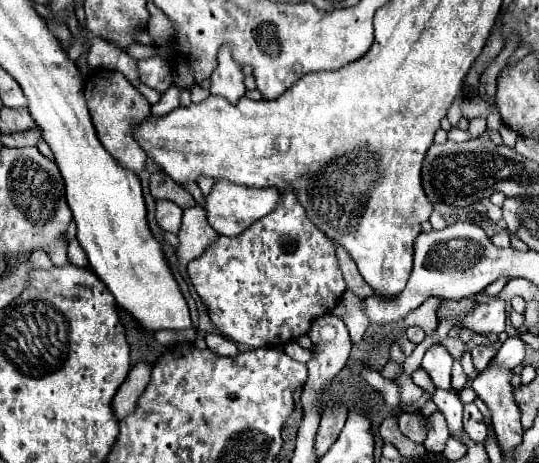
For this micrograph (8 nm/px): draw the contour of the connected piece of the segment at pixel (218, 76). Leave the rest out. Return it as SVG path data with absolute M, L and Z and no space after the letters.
M223 46L217 56L219 64L211 74L211 94L227 98L231 104L235 104L241 96L245 96L245 84L243 84L243 72L241 66L231 58L231 48Z

